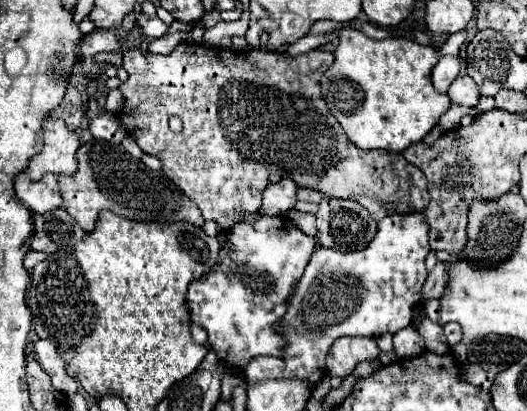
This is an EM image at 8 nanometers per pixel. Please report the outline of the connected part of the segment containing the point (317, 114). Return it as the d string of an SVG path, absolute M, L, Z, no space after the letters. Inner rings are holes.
M181 42L169 54L143 54L135 48L123 54L123 68L129 76L119 86L123 108L117 112L117 118L145 154L157 156L163 162L167 178L201 208L203 218L215 220L221 230L229 230L241 222L241 212L255 214L261 208L262 193L271 174L291 178L297 186L319 190L325 196L363 202L377 222L387 214L423 212L429 204L423 172L409 164L403 154L399 154L399 168L395 168L397 154L357 148L333 118L319 94L319 80L331 62L333 54L323 50L289 58L279 52L239 52L197 42ZM171 116L183 120L183 132L175 134L169 128Z

